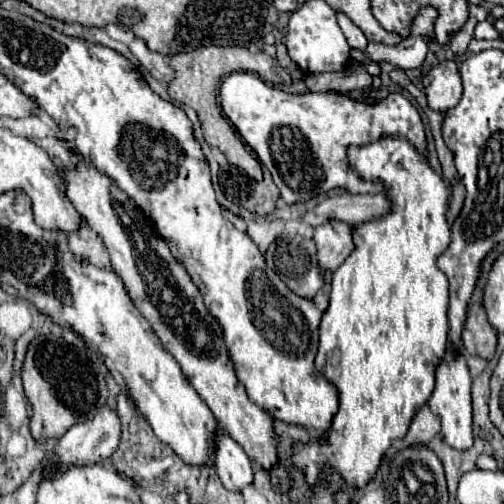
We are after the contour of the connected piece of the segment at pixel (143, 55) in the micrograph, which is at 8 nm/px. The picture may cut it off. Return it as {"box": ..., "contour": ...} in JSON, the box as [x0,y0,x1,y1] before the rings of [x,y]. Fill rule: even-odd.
{"box":[130,38,174,82],"contour":[[[134,38],[134,42],[130,44],[130,52],[138,58],[138,62],[150,70],[150,74],[158,80],[166,80],[170,82],[174,78],[174,70],[170,68],[170,64],[166,62],[166,56],[158,54],[158,52],[150,52],[150,48],[146,48],[144,40]]]}

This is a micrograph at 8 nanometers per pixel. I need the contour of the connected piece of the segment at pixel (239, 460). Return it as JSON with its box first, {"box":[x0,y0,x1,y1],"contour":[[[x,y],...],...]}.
{"box":[214,430,254,492],"contour":[[[220,430],[214,438],[216,452],[216,472],[230,492],[242,492],[246,486],[254,482],[254,466],[250,458],[244,454],[242,446],[234,442],[224,430]]]}

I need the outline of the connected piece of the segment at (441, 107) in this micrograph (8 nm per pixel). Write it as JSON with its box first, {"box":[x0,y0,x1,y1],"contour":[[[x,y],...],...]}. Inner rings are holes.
{"box":[424,60,462,112],"contour":[[[442,60],[430,68],[424,76],[424,90],[428,106],[438,112],[446,112],[456,106],[462,96],[462,78],[454,60]]]}

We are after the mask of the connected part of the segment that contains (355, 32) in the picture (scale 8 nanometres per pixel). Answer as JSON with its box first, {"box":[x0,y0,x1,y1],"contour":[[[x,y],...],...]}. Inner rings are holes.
{"box":[336,12,368,50],"contour":[[[336,12],[336,18],[338,18],[338,26],[342,28],[342,32],[344,32],[348,44],[350,44],[352,48],[364,50],[364,48],[366,48],[366,42],[368,42],[366,36],[364,36],[364,32],[362,32],[344,12]]]}

